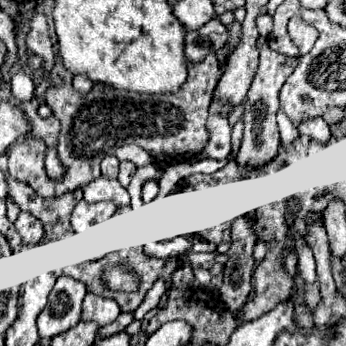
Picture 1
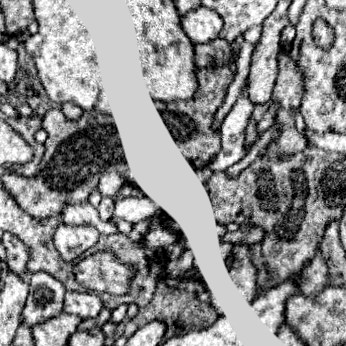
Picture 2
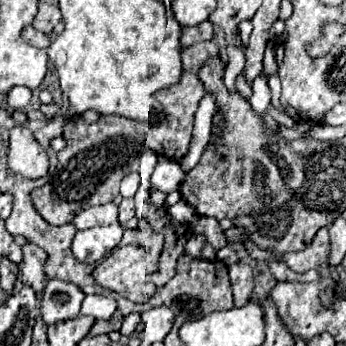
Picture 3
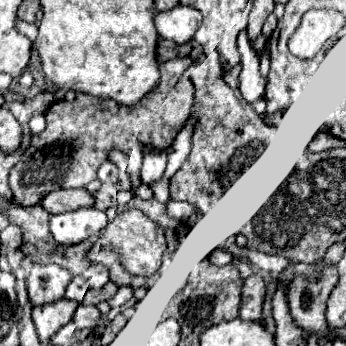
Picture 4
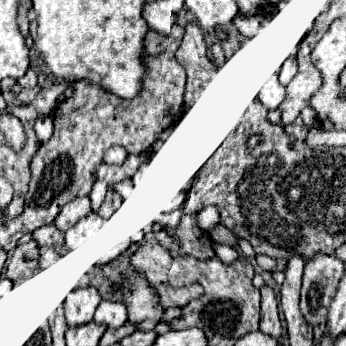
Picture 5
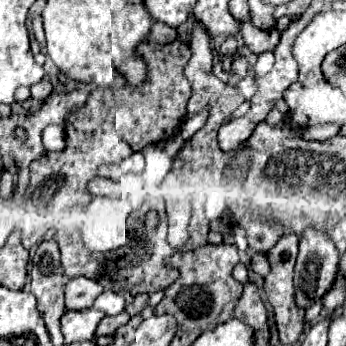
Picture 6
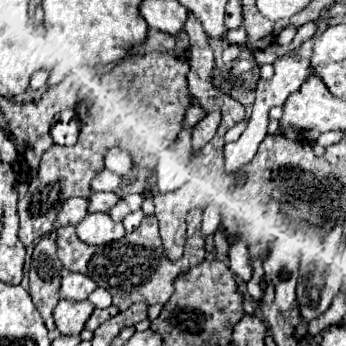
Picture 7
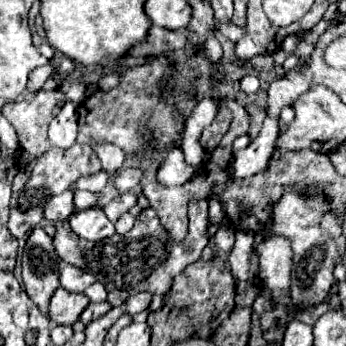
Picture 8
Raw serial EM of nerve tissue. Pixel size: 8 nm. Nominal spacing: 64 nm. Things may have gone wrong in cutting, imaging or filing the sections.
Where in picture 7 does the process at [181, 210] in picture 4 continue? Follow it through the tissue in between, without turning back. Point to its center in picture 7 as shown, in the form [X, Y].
[211, 220]

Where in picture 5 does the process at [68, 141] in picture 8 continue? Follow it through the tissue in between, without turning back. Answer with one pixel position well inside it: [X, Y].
[44, 127]

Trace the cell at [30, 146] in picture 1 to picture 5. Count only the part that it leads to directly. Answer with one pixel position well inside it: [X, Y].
[88, 124]

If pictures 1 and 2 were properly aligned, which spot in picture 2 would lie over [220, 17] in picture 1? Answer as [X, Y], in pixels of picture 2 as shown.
[232, 34]

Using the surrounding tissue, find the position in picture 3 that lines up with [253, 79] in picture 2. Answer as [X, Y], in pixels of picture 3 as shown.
[241, 65]

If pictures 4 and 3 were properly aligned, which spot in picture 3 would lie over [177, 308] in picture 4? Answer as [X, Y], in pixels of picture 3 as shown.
[167, 298]

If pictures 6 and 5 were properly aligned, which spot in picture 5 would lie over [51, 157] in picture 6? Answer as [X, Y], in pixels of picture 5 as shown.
[46, 151]

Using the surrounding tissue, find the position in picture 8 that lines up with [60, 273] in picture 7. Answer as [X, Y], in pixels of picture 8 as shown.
[55, 266]

